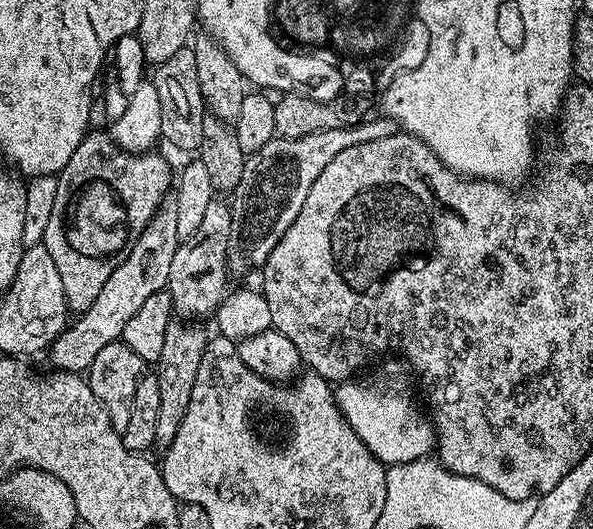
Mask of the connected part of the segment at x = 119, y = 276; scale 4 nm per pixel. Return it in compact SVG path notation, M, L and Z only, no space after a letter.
M166 198L161 201L161 206L151 218L151 222L147 222L143 234L139 234L135 246L131 246L127 258L123 258L111 278L107 278L103 290L99 290L99 298L53 341L47 356L53 359L54 369L84 373L91 366L91 362L95 362L103 346L121 338L123 326L127 326L128 320L141 309L143 302L147 302L151 294L166 291L171 274L171 261L175 259L175 250L179 243L178 234L177 202L176 199Z

